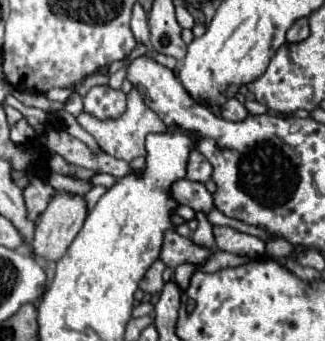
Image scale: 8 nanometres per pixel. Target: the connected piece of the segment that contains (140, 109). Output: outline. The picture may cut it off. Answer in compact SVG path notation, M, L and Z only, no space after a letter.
M132 89L132 91L128 93L128 111L126 111L122 117L118 117L116 121L114 121L114 119L98 121L98 119L94 119L94 117L88 115L88 113L80 113L80 115L78 115L78 123L82 125L82 129L86 129L86 131L98 141L98 145L100 145L100 149L102 149L104 153L108 153L108 155L112 155L112 157L116 157L116 159L124 159L124 161L128 161L128 163L130 163L132 159L144 155L144 137L146 137L148 133L158 133L158 131L164 131L164 129L166 129L164 121L144 103L142 95L140 95L136 89Z

